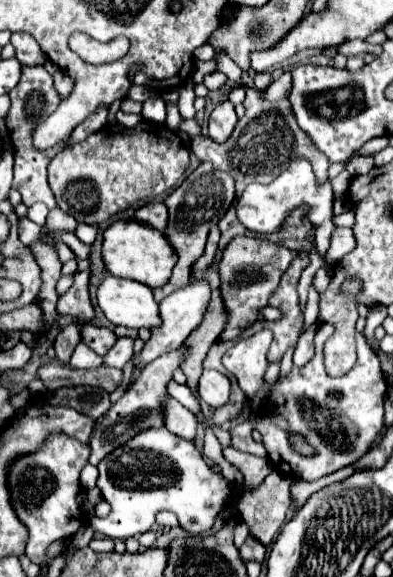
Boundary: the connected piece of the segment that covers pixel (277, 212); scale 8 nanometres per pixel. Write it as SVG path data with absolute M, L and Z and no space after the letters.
M301 157L291 160L288 168L280 173L278 179L274 179L270 185L252 183L246 187L242 197L238 199L236 213L238 219L252 231L256 233L274 233L280 229L282 219L300 203L306 203L310 207L308 211L308 221L318 227L318 237L316 237L316 251L320 257L324 257L326 249L330 247L330 235L336 229L332 217L332 187L330 185L318 185L318 181L312 171L310 163Z

